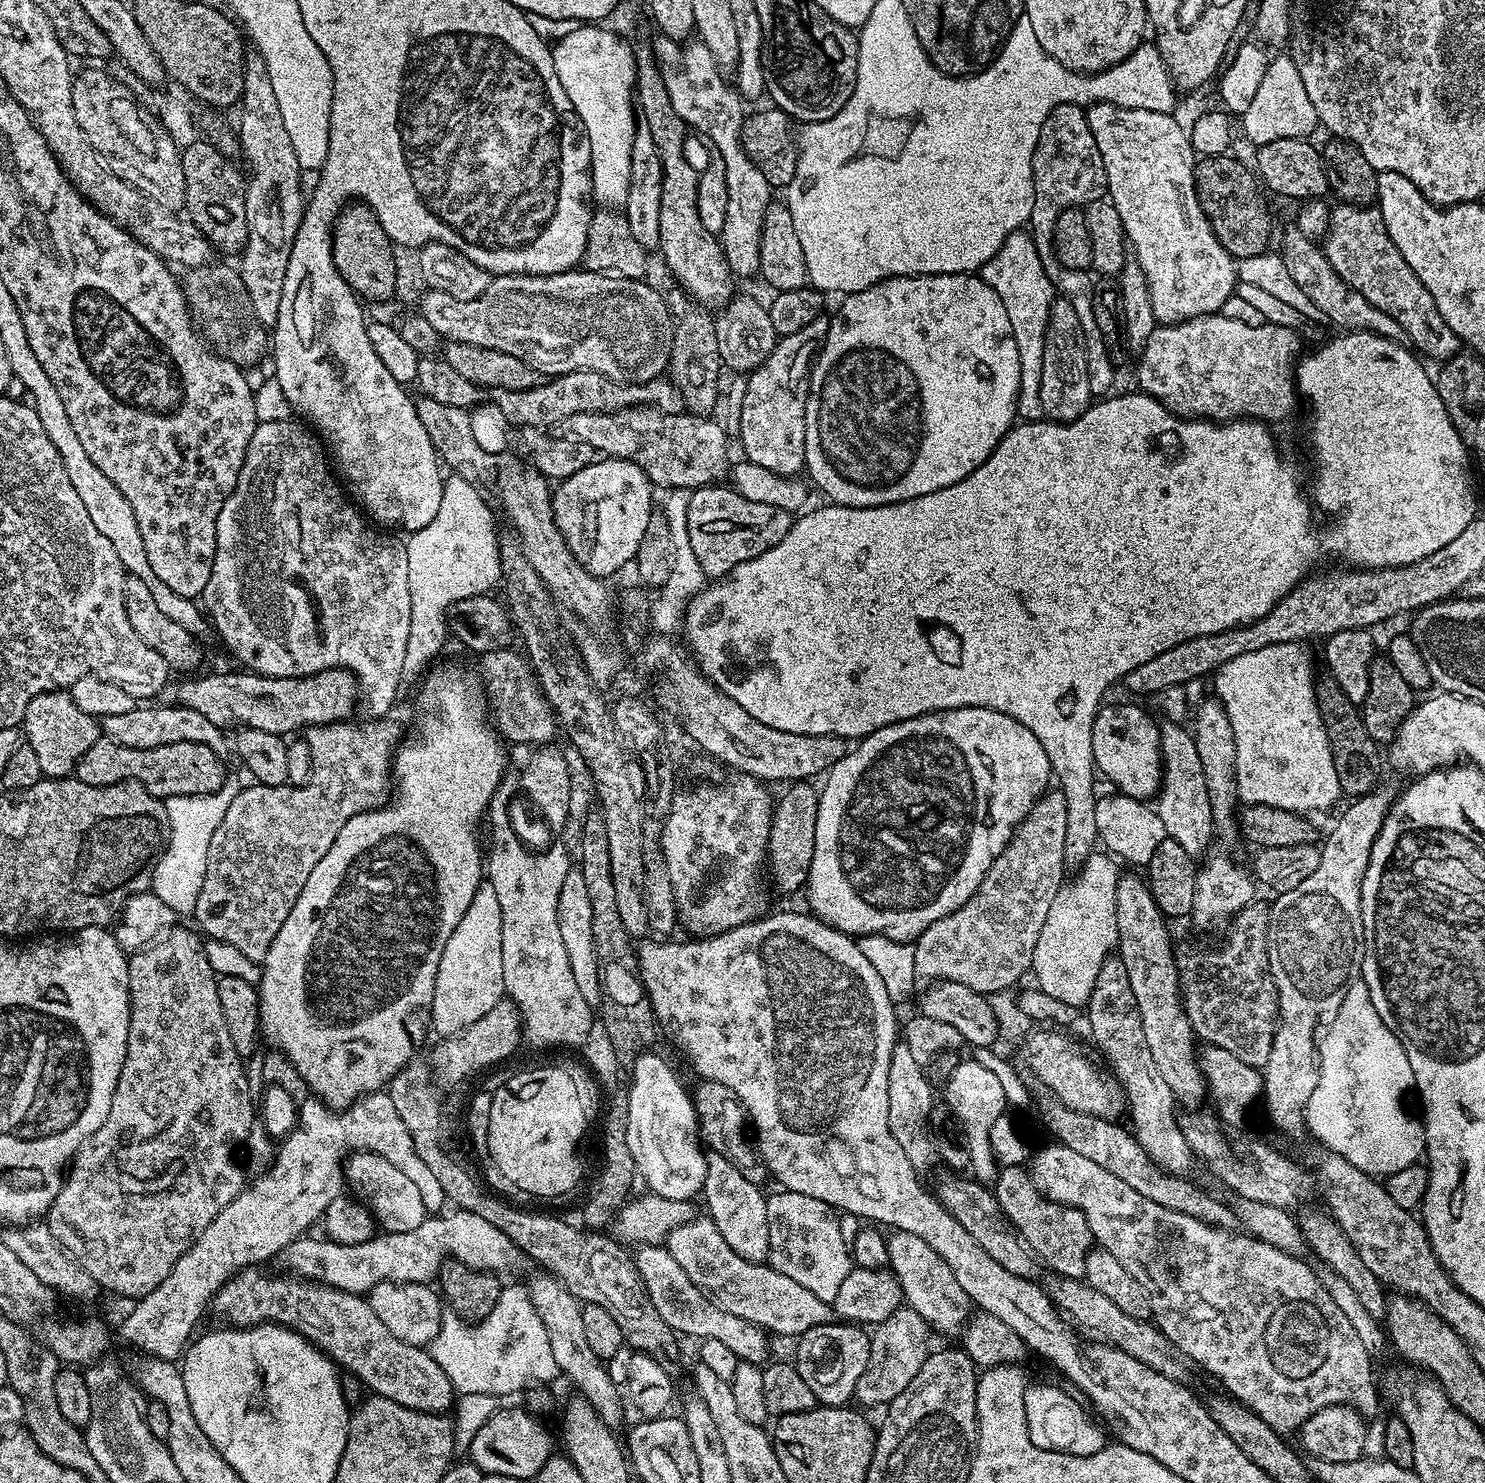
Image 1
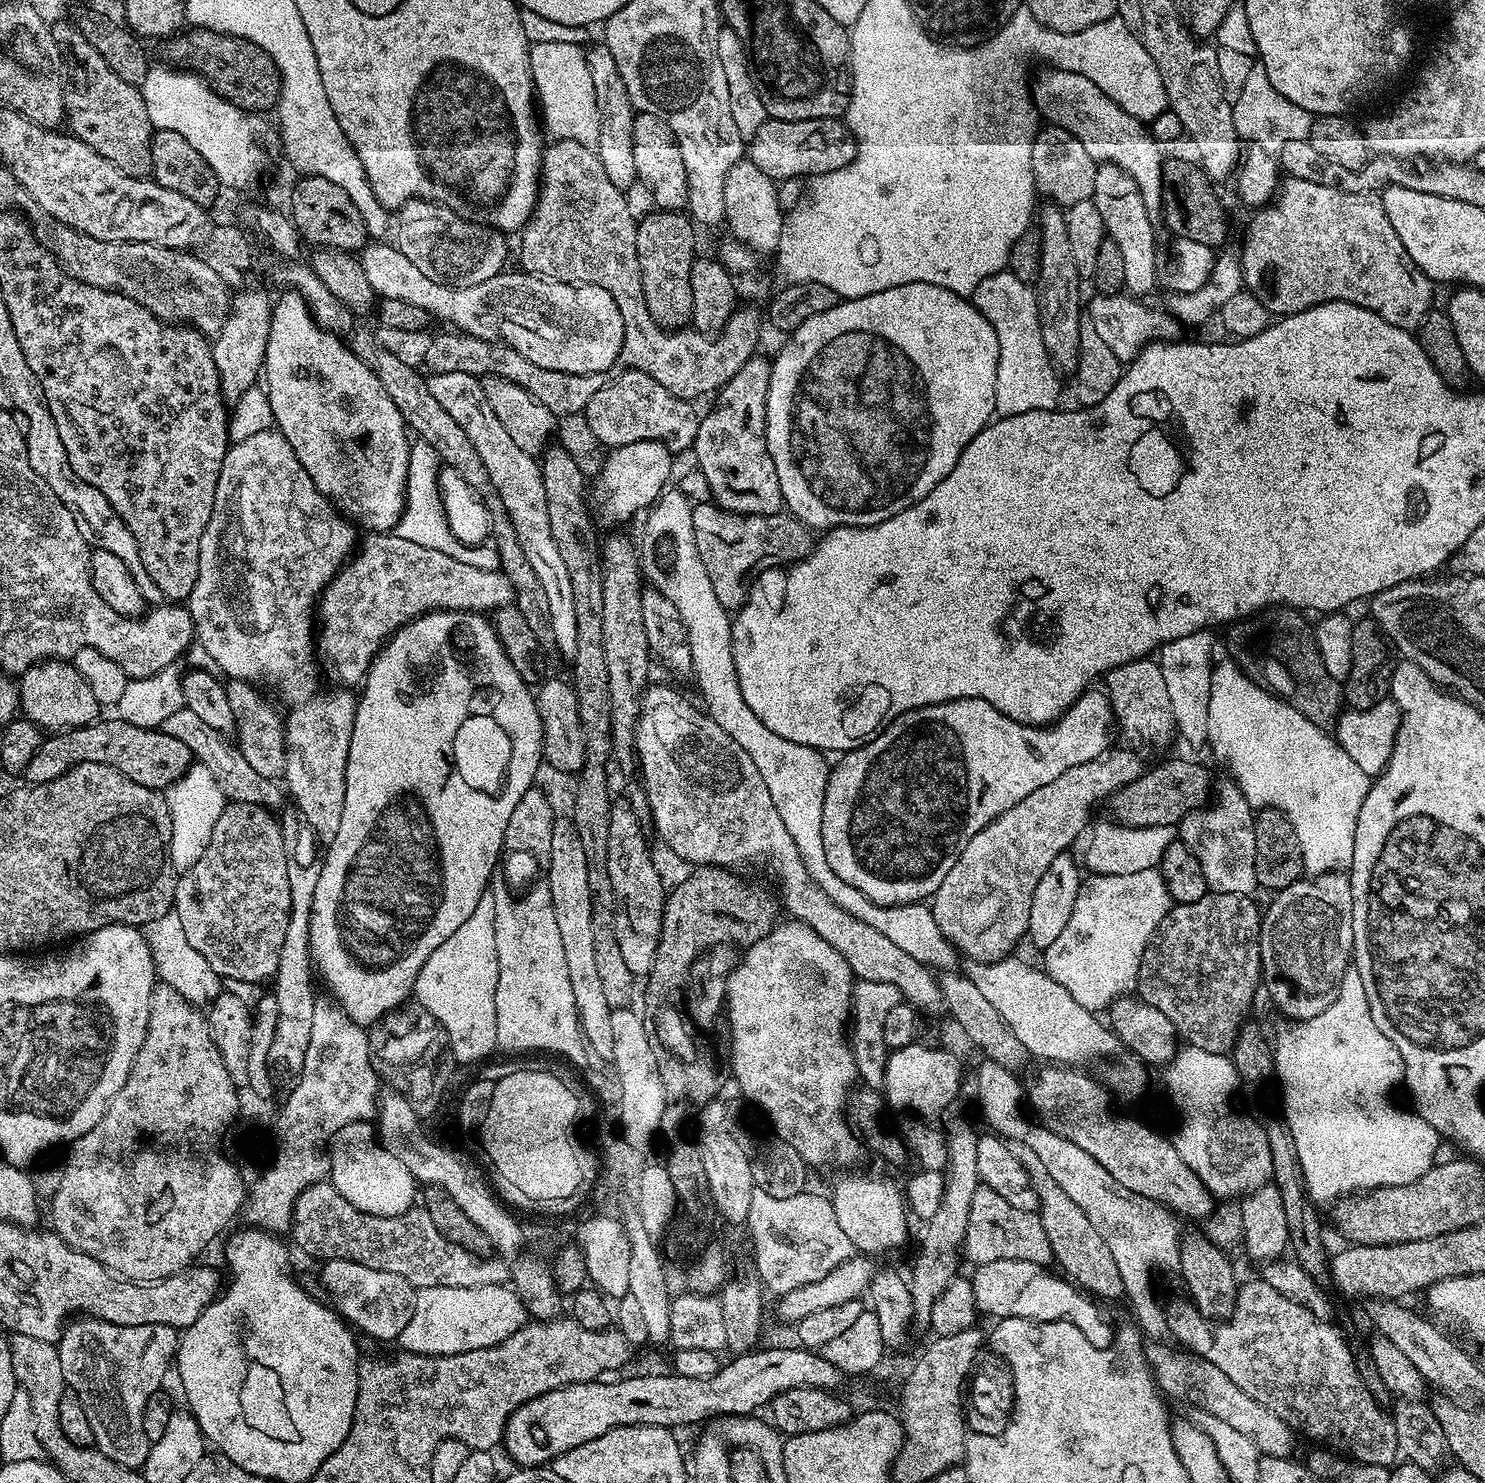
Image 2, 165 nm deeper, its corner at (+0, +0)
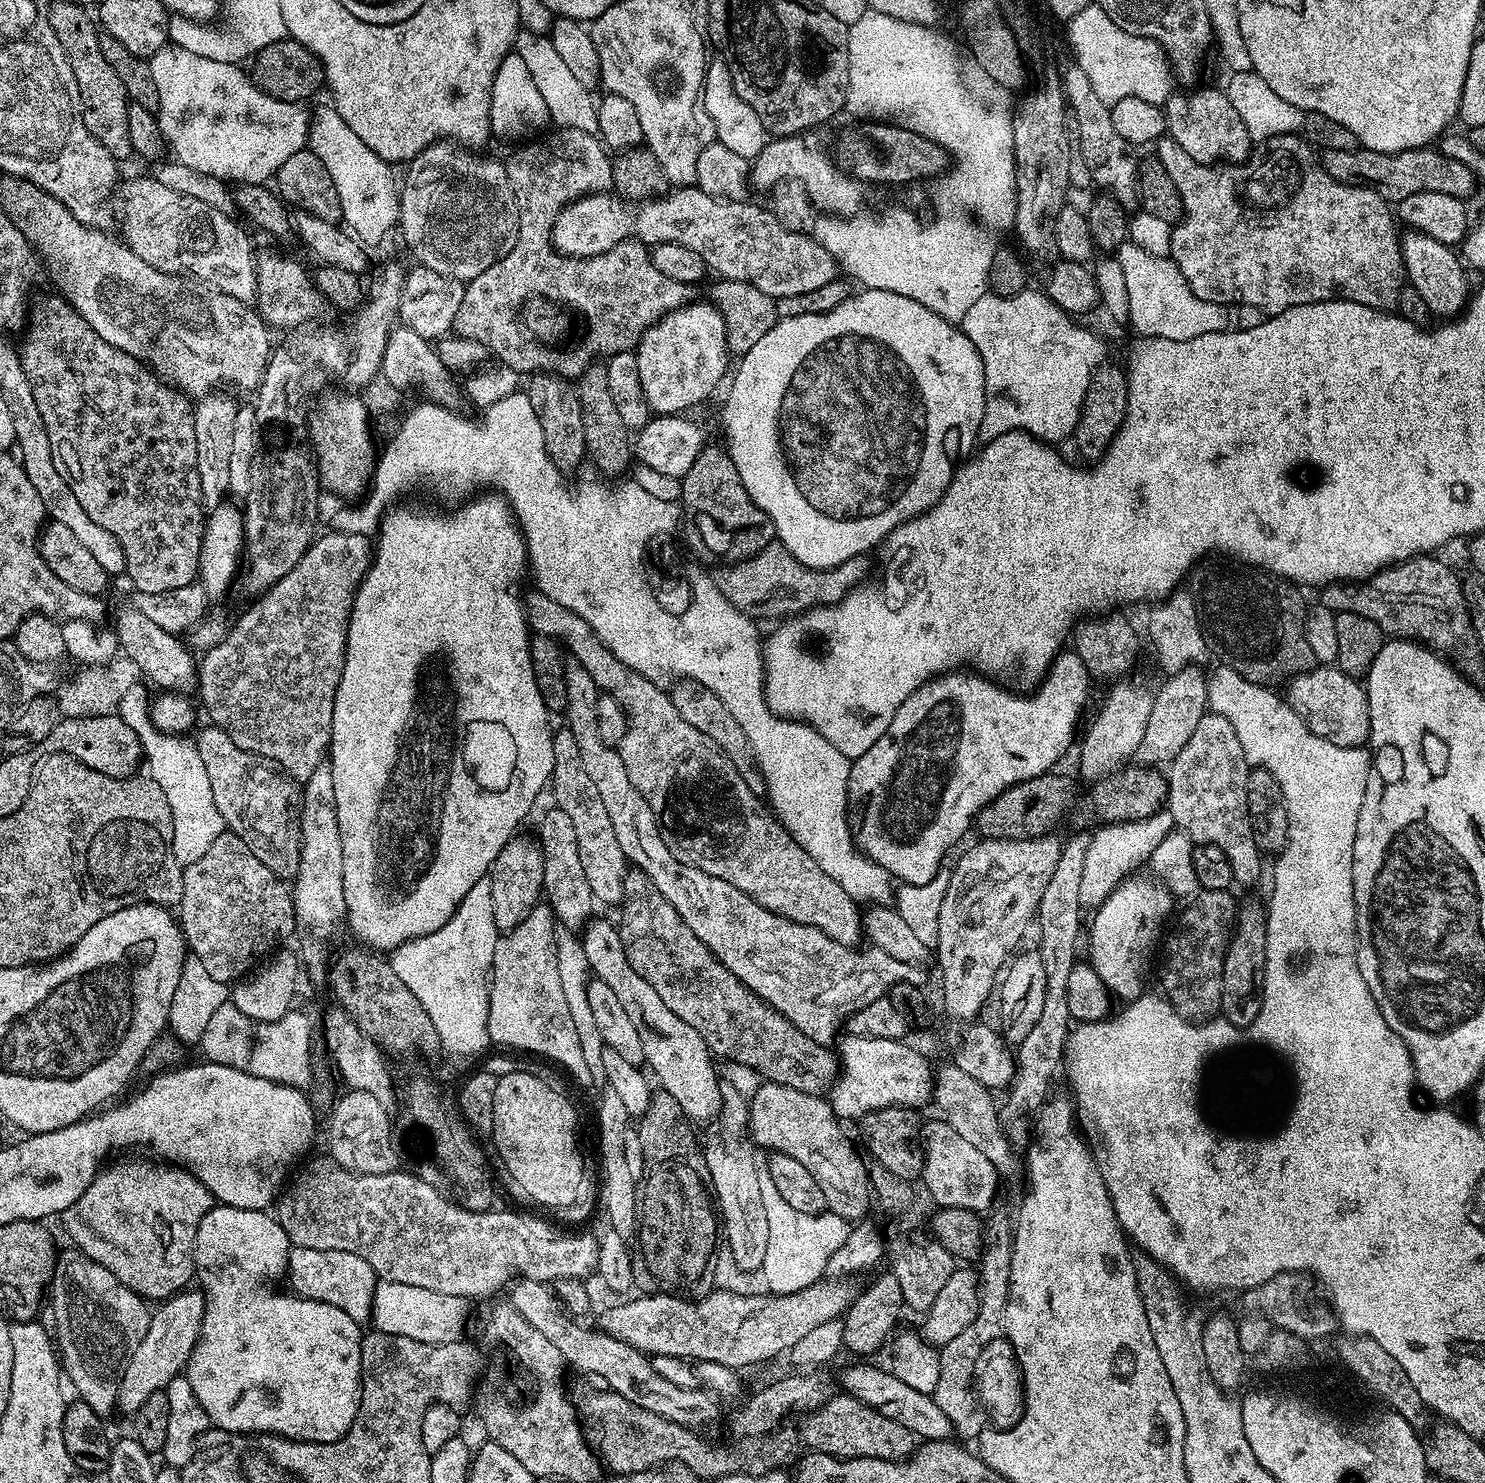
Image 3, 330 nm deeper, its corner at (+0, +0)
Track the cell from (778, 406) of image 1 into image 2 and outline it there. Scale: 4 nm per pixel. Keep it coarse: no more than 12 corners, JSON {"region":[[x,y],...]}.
{"region":[[757,354],[703,413],[694,445],[712,500],[785,507],[766,442],[772,360]]}

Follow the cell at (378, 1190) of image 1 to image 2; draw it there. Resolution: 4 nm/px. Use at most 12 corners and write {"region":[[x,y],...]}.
{"region":[[367,1120],[330,1145],[330,1182],[366,1214],[397,1216],[418,1183]]}

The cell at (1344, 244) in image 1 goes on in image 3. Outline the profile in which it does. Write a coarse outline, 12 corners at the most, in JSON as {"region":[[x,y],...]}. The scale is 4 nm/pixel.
{"region":[[1303,135],[1154,155],[1206,302],[1395,309],[1397,221]]}

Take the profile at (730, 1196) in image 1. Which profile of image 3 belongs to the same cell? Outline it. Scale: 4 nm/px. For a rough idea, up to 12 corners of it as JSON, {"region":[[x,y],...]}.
{"region":[[619,927],[582,932],[591,975],[614,990],[659,1087],[715,1121],[722,1084],[689,1023],[630,966]]}

